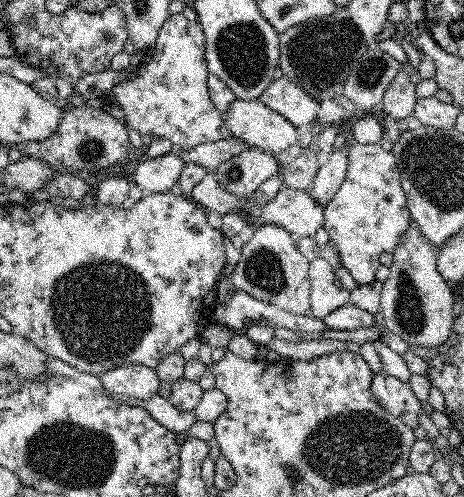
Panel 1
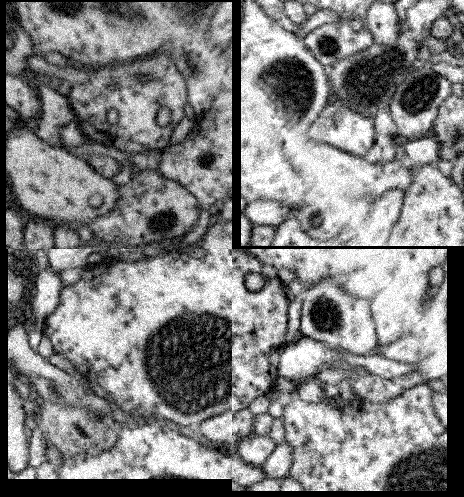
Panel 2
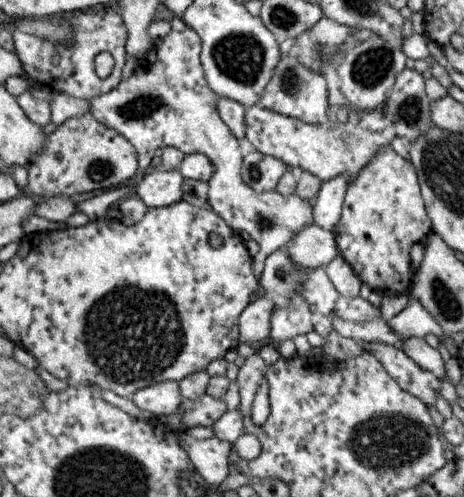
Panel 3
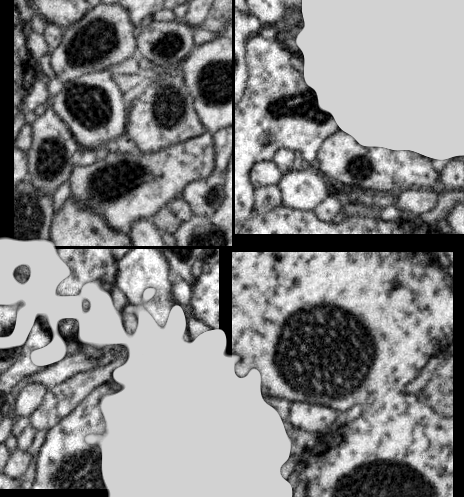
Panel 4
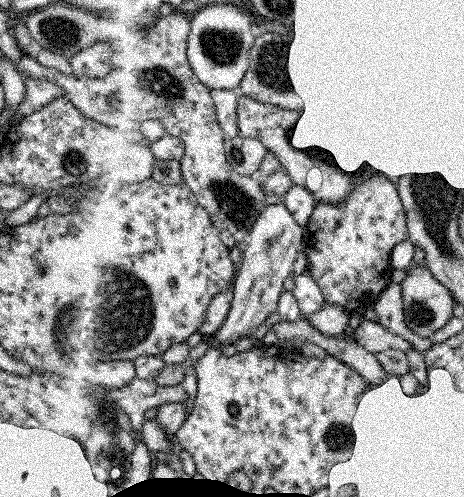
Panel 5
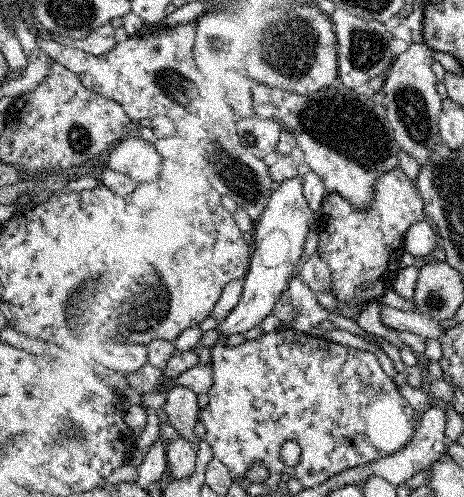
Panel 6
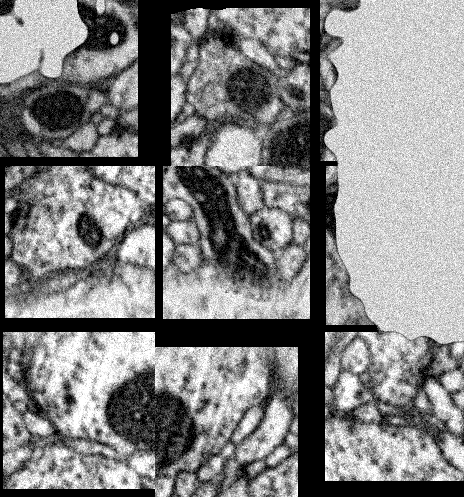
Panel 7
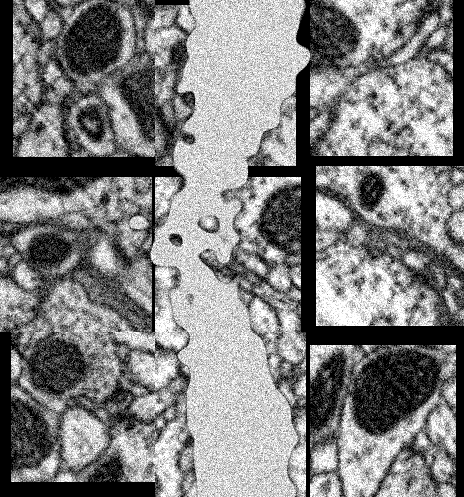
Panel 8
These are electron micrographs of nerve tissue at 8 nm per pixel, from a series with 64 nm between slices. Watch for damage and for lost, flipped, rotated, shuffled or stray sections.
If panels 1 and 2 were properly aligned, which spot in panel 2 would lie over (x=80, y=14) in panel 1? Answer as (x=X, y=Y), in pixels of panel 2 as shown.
(x=137, y=89)

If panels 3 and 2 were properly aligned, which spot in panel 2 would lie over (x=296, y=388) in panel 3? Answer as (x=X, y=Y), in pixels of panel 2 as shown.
(x=336, y=429)

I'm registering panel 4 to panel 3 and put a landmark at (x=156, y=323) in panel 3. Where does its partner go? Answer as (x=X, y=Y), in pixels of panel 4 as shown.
(x=303, y=342)

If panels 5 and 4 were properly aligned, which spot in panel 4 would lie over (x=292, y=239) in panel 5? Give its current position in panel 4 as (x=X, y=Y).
(x=130, y=273)

